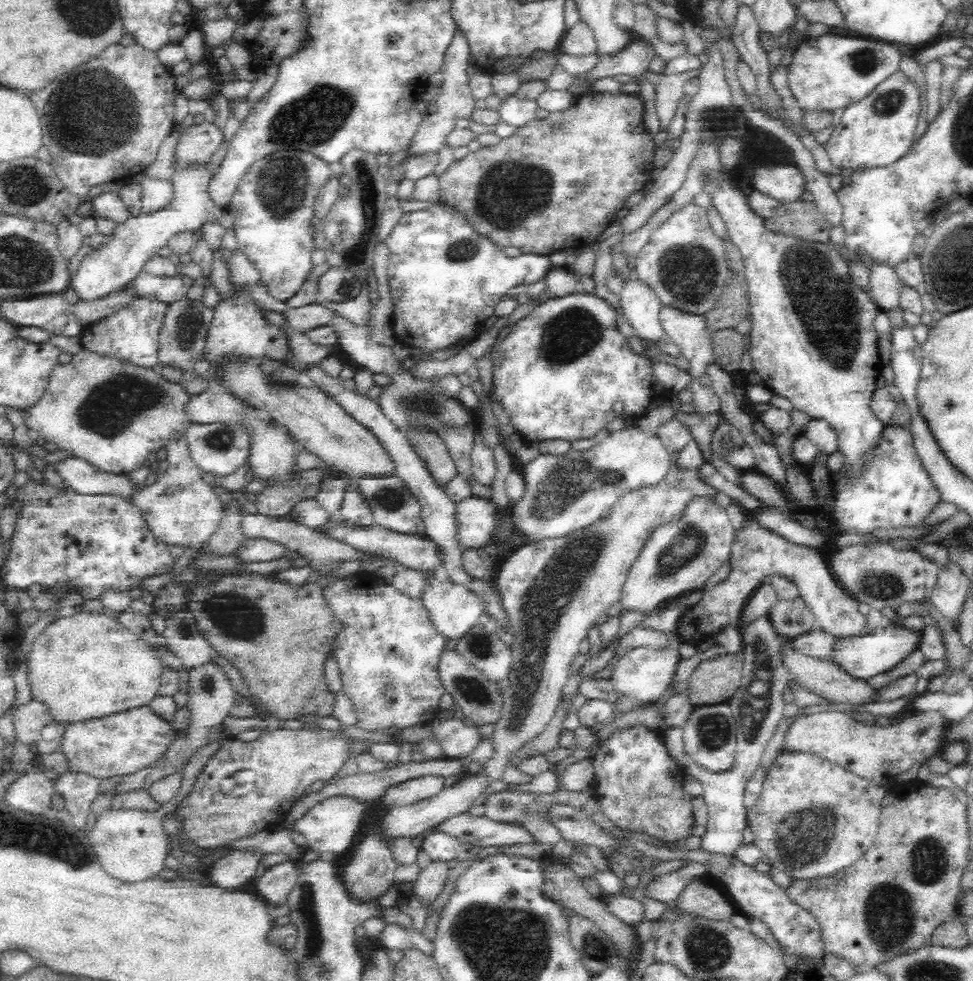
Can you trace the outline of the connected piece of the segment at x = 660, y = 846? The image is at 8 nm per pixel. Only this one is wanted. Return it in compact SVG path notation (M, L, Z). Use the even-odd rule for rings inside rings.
M642 725L614 729L591 759L595 768L593 794L602 814L607 816L612 824L624 830L634 830L650 836L654 840L656 850L688 850L686 844L696 834L693 796L684 790L683 767L669 755L661 734Z

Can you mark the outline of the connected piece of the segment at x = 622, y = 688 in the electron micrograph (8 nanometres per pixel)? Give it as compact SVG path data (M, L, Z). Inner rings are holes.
M669 637L665 652L660 650L648 650L648 646L632 648L628 650L617 664L612 668L608 681L616 694L636 698L640 704L655 703L664 693L667 693L674 680L678 662L681 660L676 649L676 637Z

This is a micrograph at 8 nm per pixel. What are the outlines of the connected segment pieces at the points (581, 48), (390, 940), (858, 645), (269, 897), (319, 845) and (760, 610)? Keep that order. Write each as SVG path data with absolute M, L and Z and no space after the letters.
M582 18L572 28L567 29L560 47L563 53L574 57L595 54L597 49L594 29Z
M386 923L382 926L378 939L386 950L402 950L408 946L415 946L422 950L426 956L433 958L434 944L428 938L424 938L416 930L404 931L402 927L394 923Z
M879 624L872 634L858 637L834 637L831 644L830 660L844 675L850 679L864 680L890 671L918 646L920 631L908 630L905 627L892 628Z
M284 860L268 868L261 878L253 880L255 893L264 899L268 906L286 904L290 887L296 884L298 865Z
M352 796L328 797L311 806L308 812L292 826L292 829L303 833L307 838L306 846L311 856L332 858L332 856L338 856L340 852L344 852L354 844L354 838L362 828L362 818L364 818L367 807L367 803L360 802Z
M768 580L755 587L755 590L752 591L752 594L746 599L736 622L739 628L740 638L744 638L746 628L750 628L758 618L767 616L769 606L775 601L776 597L777 594L769 585Z

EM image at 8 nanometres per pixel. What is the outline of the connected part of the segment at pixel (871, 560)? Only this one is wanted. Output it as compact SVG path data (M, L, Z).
M890 544L846 546L836 551L829 564L840 583L858 598L865 608L874 607L878 610L885 606L892 608L896 603L917 601L924 595L930 595L937 579L939 565L936 559L932 559L928 555L920 554L917 551L908 550L906 552L903 549L895 549Z

